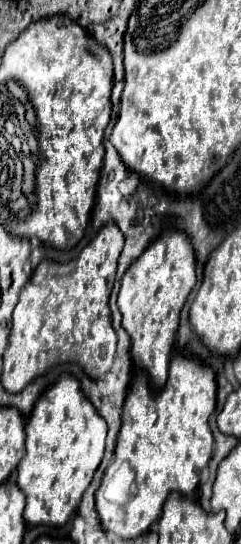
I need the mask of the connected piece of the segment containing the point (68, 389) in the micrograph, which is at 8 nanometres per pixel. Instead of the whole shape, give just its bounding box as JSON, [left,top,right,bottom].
[17,375,107,527]

